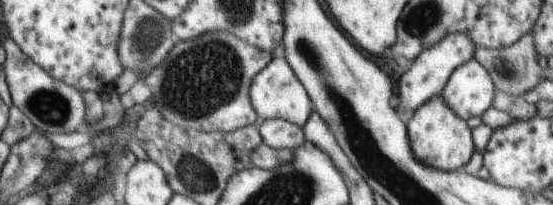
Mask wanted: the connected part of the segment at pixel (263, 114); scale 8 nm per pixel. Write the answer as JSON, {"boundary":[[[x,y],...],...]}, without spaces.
{"boundary":[[[279,49],[269,64],[254,76],[249,89],[249,98],[254,111],[257,112],[258,124],[264,120],[283,119],[302,128],[314,111],[308,92]]]}

